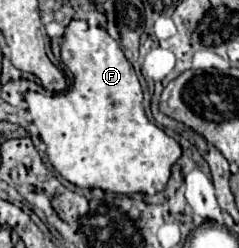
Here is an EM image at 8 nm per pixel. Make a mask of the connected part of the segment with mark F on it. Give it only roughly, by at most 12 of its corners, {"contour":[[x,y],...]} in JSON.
{"contour":[[70,21],[68,91],[24,99],[78,187],[164,191],[180,143],[120,45]]}

